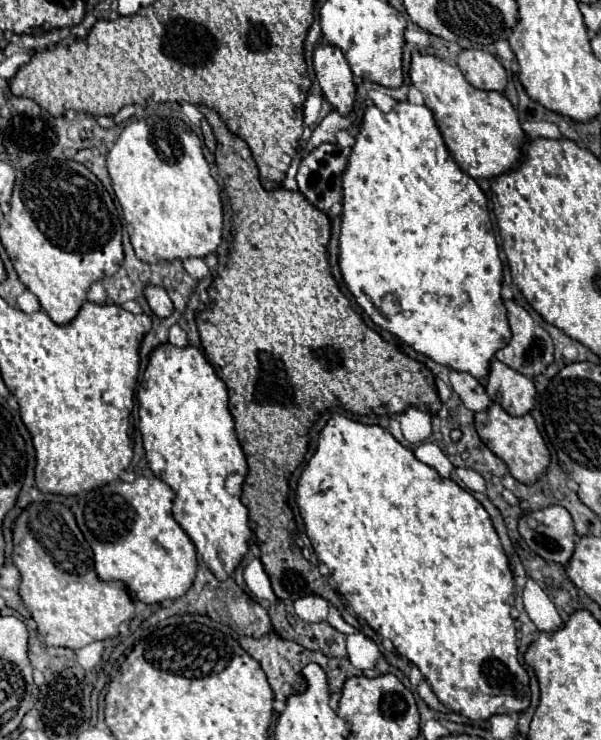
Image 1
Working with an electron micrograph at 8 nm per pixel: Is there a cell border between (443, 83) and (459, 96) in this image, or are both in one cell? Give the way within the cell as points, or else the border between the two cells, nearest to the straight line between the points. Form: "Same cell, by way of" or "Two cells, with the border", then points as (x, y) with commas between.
Same cell, by way of (456, 90)

